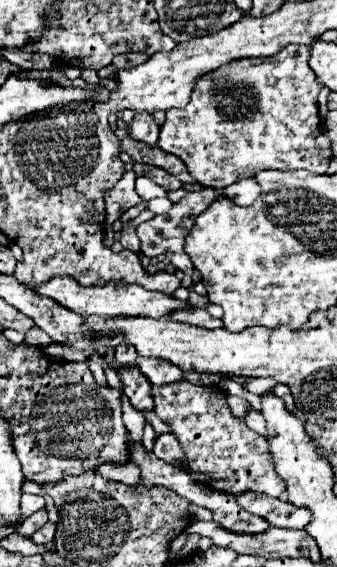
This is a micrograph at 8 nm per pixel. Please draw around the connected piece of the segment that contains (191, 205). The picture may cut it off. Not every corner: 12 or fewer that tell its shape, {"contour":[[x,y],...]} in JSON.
{"contour":[[216,190],[188,192],[136,228],[148,258],[166,256],[192,274],[184,240]]}

